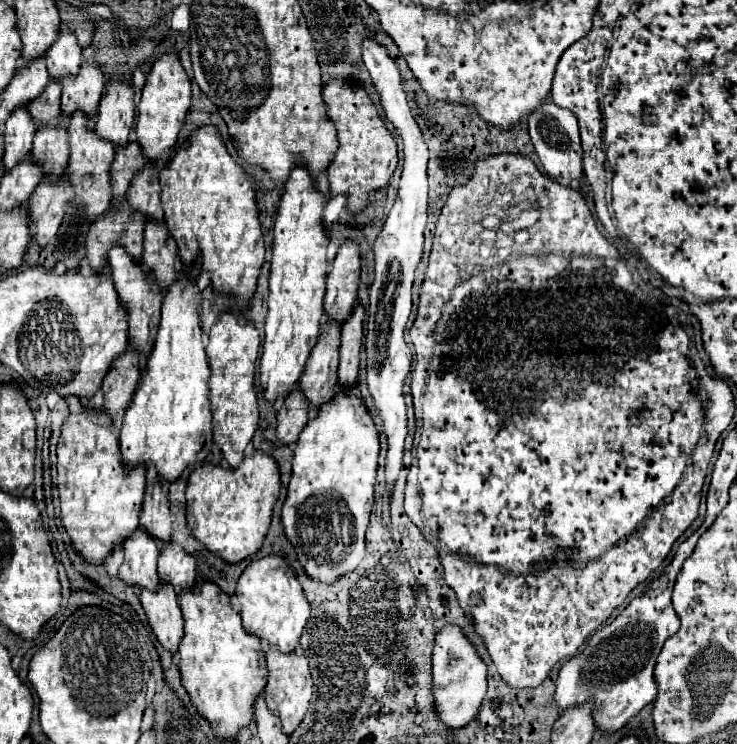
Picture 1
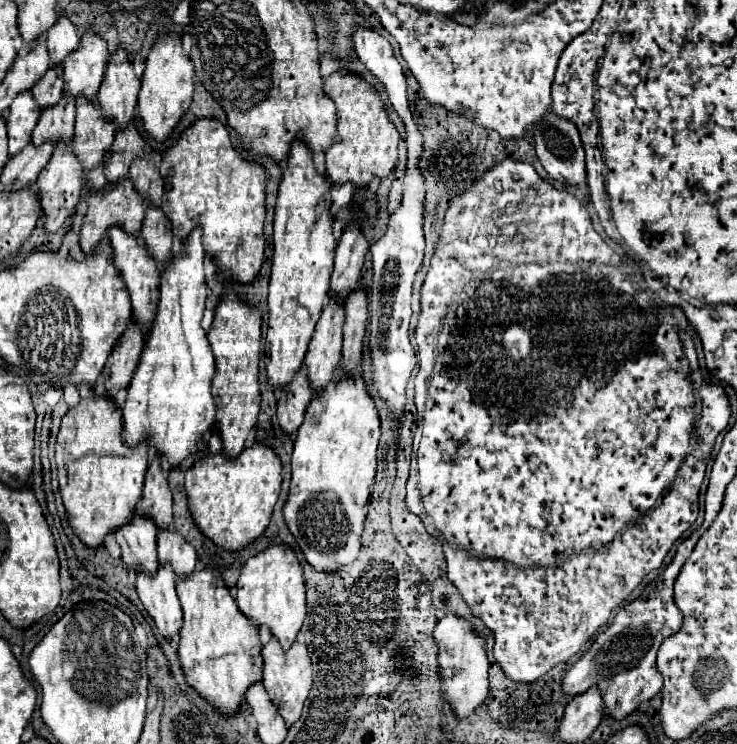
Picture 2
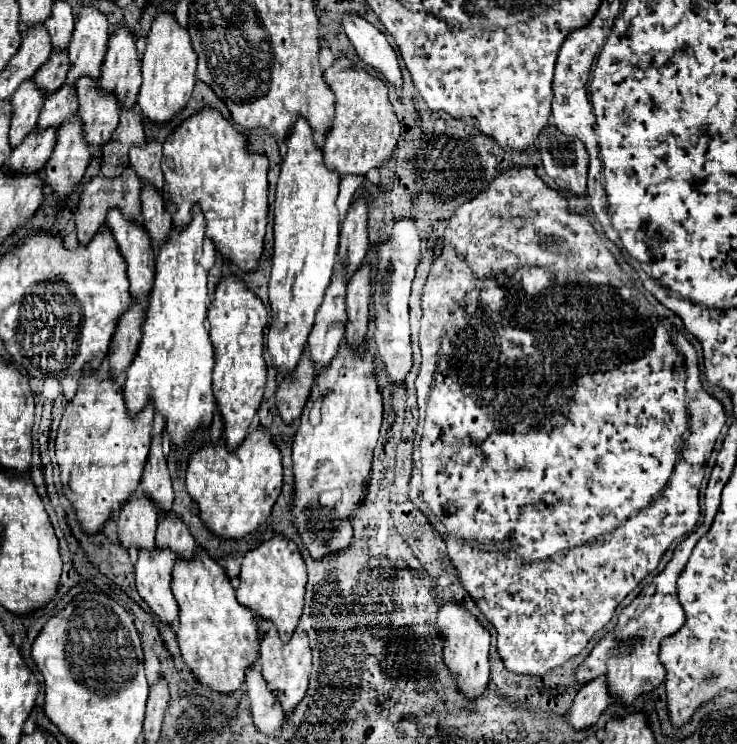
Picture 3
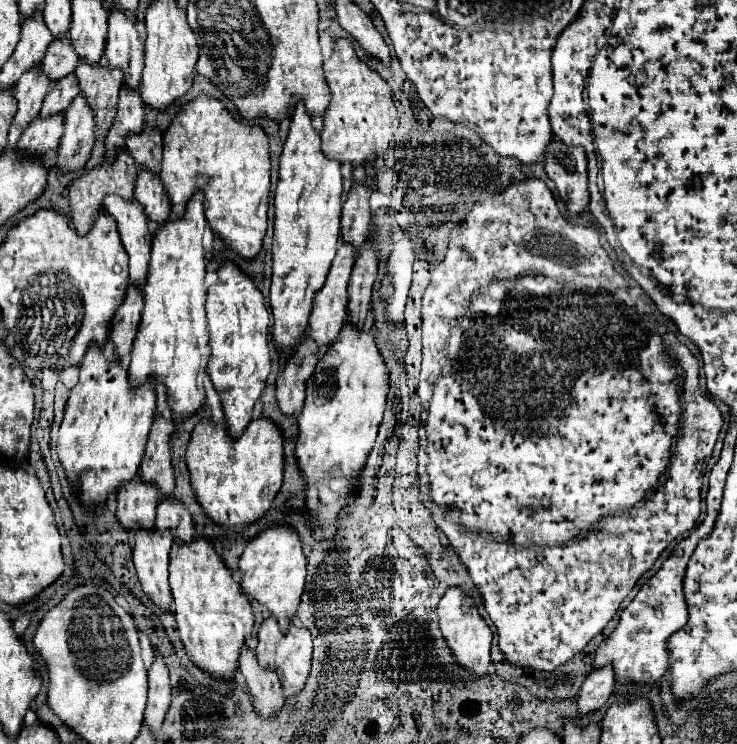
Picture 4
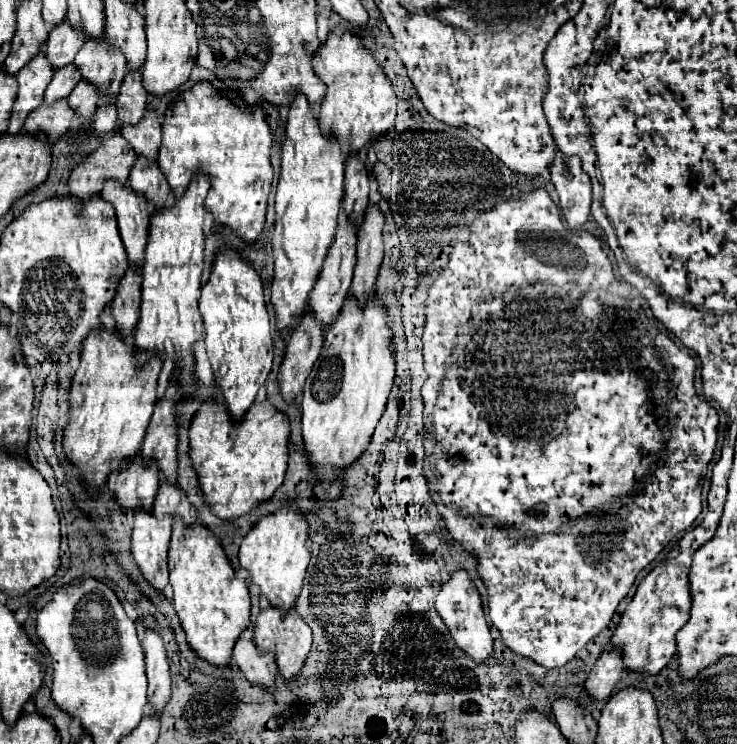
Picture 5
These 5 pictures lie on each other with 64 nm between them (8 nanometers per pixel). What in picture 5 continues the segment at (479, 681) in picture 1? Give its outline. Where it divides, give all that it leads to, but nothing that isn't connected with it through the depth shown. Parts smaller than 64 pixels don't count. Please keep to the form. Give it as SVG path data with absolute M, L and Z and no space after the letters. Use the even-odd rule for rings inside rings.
M462 568L456 570L440 586L440 592L436 596L436 610L442 616L446 628L452 632L452 638L456 640L456 644L464 652L468 652L474 658L474 662L484 662L488 658L488 654L492 652L492 636L490 636L490 628L488 628L486 618L484 618L480 592L466 570L462 570Z

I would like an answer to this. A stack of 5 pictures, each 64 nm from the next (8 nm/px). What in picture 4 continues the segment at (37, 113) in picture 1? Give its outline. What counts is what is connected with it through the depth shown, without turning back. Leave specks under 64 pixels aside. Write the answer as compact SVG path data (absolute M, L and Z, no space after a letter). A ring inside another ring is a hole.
M62 34L62 38L54 38L46 50L46 58L42 60L42 70L50 80L60 80L66 74L74 72L78 62L78 54L74 54L74 46L70 46L70 38Z

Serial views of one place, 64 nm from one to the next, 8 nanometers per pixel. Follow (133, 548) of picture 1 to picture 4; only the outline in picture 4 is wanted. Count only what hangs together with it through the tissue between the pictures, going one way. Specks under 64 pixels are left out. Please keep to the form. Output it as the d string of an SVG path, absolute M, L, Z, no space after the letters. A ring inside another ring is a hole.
M132 478L118 488L116 516L124 528L154 528L154 510L158 504L158 490L142 478Z

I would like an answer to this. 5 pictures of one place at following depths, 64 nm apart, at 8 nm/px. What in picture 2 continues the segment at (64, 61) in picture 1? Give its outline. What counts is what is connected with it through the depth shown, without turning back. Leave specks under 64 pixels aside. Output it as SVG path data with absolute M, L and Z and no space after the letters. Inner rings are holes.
M60 14L58 22L46 30L46 44L52 64L62 64L64 58L78 46L78 32L66 14Z

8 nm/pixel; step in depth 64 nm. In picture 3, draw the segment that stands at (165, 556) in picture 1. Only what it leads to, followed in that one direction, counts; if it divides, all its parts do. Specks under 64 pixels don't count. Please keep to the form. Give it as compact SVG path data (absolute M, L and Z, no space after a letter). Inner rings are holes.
M160 514L158 516L158 530L156 530L156 546L174 550L180 558L192 558L196 542L190 538L190 530L178 514Z

